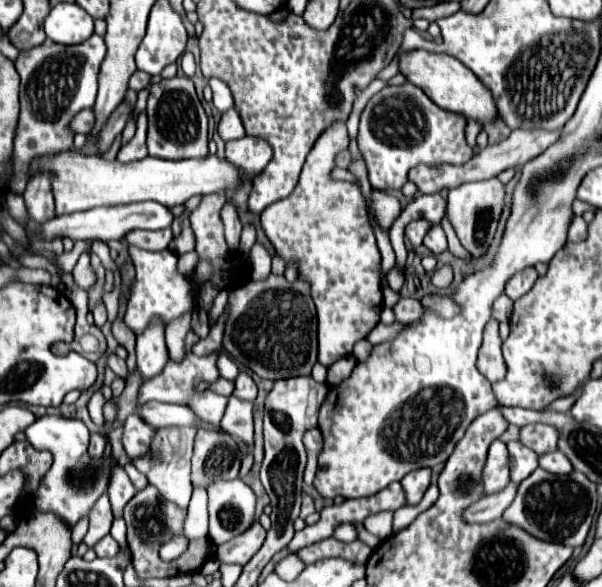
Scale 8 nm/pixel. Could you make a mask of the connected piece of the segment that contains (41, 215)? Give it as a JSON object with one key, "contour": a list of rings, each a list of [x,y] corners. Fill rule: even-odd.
{"contour":[[[46,174],[34,176],[28,182],[22,198],[24,198],[26,210],[28,210],[28,216],[32,222],[42,224],[56,216],[54,214],[54,196],[50,192],[50,180]]]}

